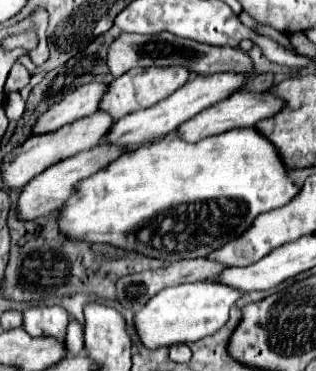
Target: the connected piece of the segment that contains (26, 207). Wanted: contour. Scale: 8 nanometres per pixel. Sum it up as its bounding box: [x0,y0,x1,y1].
[17,143,137,221]

